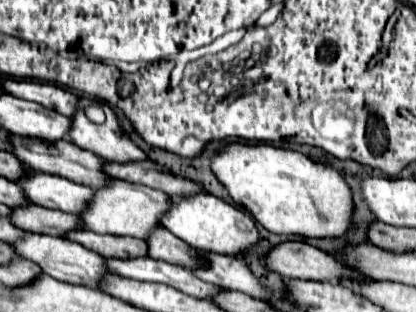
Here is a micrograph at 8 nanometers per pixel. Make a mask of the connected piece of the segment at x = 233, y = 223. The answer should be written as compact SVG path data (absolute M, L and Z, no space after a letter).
M194 195L194 197L182 197L174 201L170 213L164 217L164 227L172 231L176 237L186 241L188 245L210 251L210 253L222 253L230 257L246 255L254 245L260 241L260 231L256 227L256 221L240 207L234 207L214 195Z

